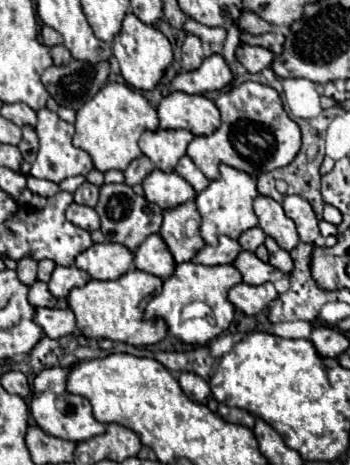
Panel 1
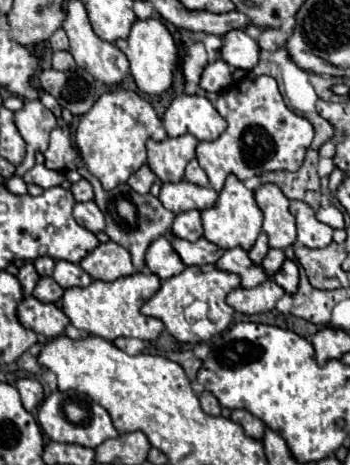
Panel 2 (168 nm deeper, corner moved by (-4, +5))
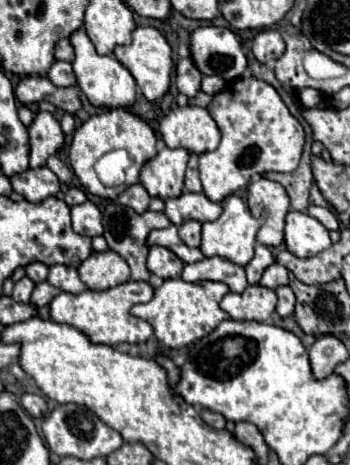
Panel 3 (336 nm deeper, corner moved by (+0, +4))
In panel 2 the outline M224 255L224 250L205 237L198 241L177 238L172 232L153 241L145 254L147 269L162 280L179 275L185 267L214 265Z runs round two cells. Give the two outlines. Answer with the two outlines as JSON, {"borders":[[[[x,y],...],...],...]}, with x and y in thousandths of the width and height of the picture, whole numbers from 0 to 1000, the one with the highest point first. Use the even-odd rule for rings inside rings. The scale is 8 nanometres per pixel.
{"borders":[[[[491,499],[474,503],[471,510],[534,574],[611,570],[640,548],[637,535],[597,523],[586,510],[574,510],[554,520],[506,512]]],[[[471,505],[426,527],[414,546],[414,566],[420,578],[463,602],[511,591],[531,574]]]]}

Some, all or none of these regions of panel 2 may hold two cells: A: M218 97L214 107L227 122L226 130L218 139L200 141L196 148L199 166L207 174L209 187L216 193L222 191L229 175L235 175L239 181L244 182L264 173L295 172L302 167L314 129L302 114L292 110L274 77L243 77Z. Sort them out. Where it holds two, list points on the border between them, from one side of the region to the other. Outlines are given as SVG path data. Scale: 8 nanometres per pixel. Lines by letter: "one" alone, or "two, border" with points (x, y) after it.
A: one

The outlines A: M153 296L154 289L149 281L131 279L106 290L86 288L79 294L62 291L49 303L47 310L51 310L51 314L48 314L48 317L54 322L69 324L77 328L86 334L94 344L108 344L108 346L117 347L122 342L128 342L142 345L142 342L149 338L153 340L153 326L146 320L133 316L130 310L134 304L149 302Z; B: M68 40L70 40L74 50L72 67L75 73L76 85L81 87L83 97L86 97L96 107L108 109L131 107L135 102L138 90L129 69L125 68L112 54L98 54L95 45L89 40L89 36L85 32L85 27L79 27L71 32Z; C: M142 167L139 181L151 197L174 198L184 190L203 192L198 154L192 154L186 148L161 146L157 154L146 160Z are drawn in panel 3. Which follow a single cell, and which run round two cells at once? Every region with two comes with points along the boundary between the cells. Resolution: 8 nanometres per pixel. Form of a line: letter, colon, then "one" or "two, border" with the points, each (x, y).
A: one
B: one
C: two, border (190, 153), (183, 179), (183, 187), (185, 189)

